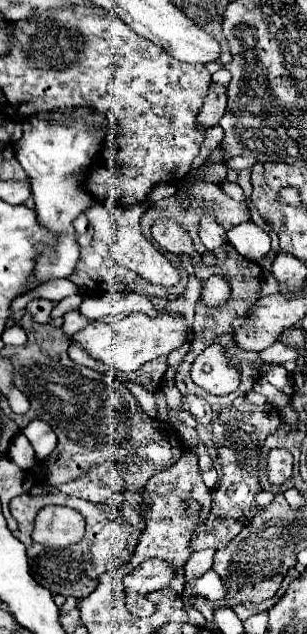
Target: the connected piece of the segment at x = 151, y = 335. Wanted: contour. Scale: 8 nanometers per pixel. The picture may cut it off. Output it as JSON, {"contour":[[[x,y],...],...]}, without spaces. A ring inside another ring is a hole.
{"contour":[[[161,309],[157,319],[149,319],[147,315],[141,313],[131,313],[115,323],[103,323],[101,319],[91,321],[85,329],[81,329],[73,336],[73,340],[77,341],[83,347],[83,351],[93,359],[103,361],[105,365],[117,371],[131,373],[137,371],[141,365],[145,365],[147,361],[153,361],[161,355],[167,357],[173,349],[185,343],[185,335],[187,333],[183,327],[183,317]]]}

